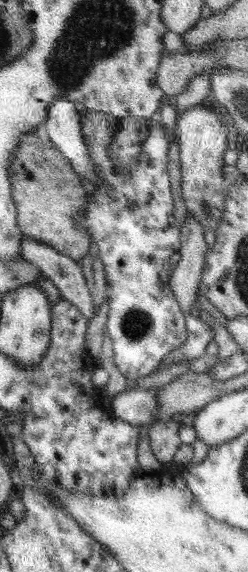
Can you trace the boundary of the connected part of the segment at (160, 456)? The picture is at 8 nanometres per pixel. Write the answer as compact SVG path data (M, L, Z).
M170 419L158 420L148 428L146 432L148 444L159 461L172 461L178 446L182 444L179 438L179 428L180 424Z

